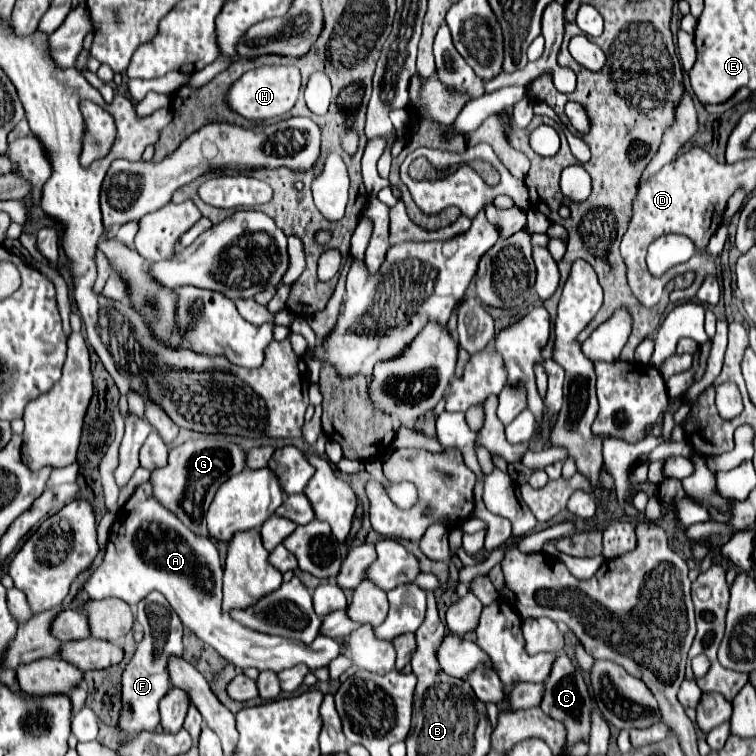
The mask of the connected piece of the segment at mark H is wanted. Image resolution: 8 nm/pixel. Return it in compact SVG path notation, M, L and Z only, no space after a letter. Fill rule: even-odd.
M258 67L254 71L244 73L230 89L228 103L234 111L244 115L246 119L268 119L276 123L276 115L288 113L298 97L300 89L300 71L296 67Z

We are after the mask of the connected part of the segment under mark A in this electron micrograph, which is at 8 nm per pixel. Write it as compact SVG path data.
M150 481L142 483L122 511L118 511L104 561L84 589L90 599L118 597L130 605L136 605L152 591L160 591L188 629L214 647L224 659L242 669L256 667L260 671L282 671L298 663L318 669L340 655L340 645L332 637L322 635L312 645L302 645L302 641L254 633L226 617L226 613L222 613L222 563L218 549L208 537L194 537L194 533L190 533L190 529L186 529L186 525L154 497Z

